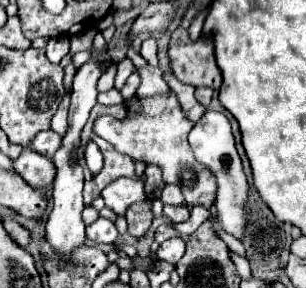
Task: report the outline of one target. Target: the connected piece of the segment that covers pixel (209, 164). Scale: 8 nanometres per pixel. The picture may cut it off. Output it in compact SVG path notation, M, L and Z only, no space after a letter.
M208 110L190 130L190 148L194 152L194 158L204 164L206 168L210 168L210 172L216 176L216 212L218 212L218 222L222 226L222 230L230 236L234 236L236 240L242 240L246 234L246 224L248 224L248 180L246 174L242 170L242 160L236 152L234 146L234 136L232 136L232 128L230 122L224 114Z

